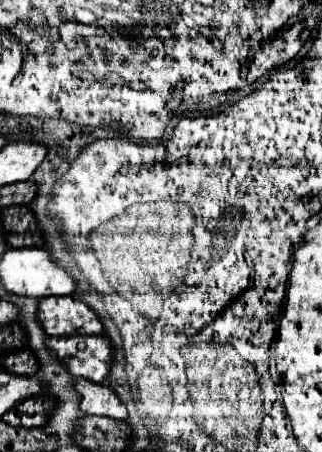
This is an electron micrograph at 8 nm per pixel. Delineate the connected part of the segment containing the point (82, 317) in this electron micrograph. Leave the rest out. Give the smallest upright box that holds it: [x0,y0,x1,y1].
[36,296,102,336]

